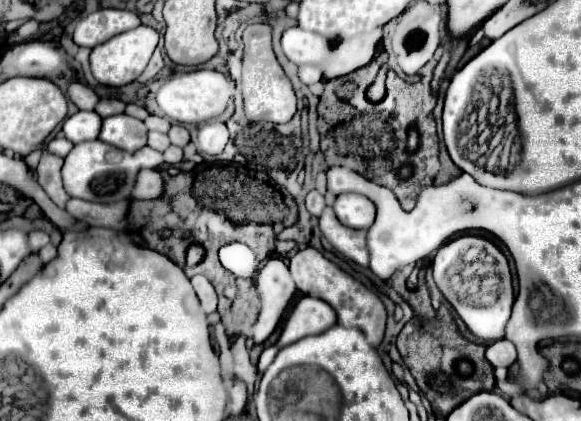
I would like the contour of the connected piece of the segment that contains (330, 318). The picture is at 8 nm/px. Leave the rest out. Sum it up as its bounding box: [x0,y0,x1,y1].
[257,297,337,373]

